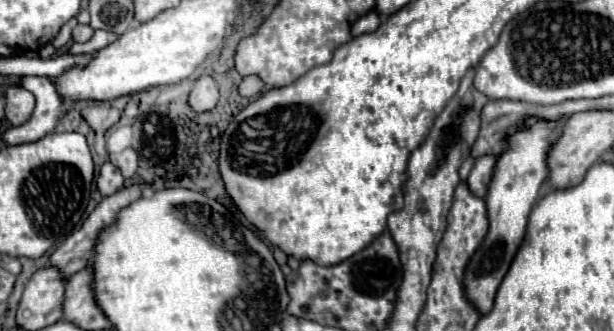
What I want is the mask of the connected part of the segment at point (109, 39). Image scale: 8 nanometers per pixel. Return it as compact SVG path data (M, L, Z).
M95 31L95 35L87 41L87 43L73 43L69 51L91 51L91 53L97 53L99 49L111 45L119 35L117 33L111 33L111 31Z

